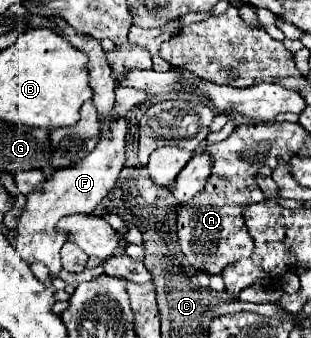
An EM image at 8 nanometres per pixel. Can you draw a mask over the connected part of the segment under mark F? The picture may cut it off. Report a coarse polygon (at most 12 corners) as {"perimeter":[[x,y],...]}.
{"perimeter":[[126,119],[28,195],[16,249],[60,271],[58,221],[92,215],[126,165]]}

